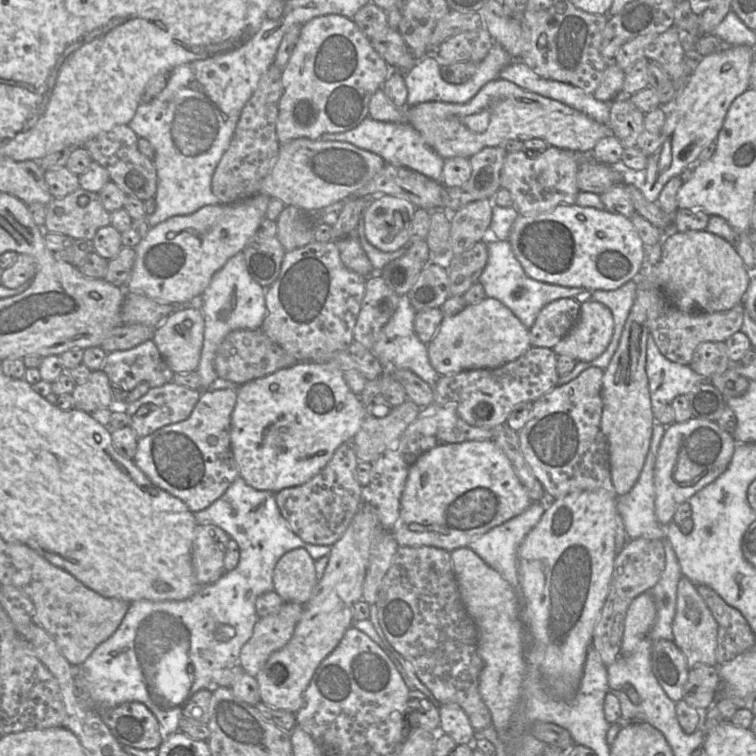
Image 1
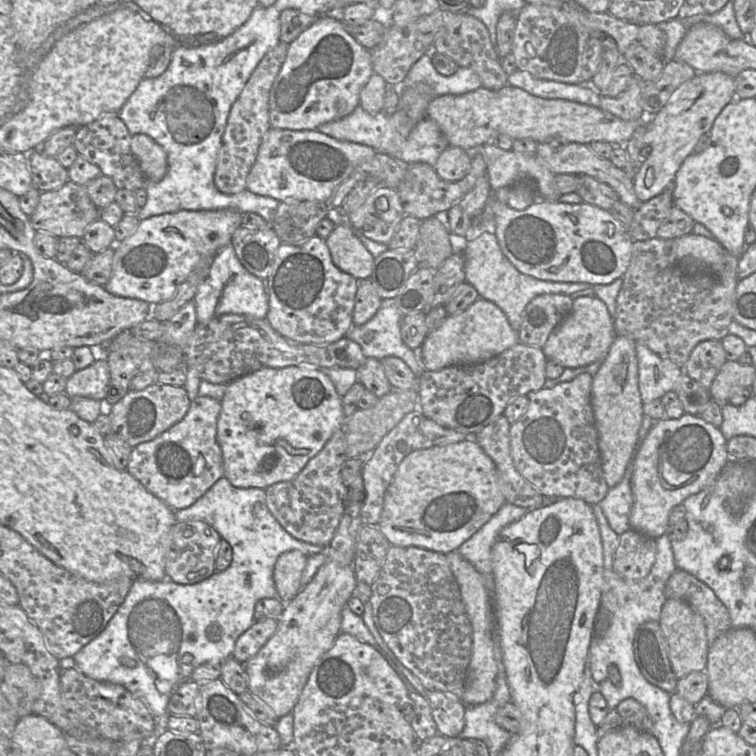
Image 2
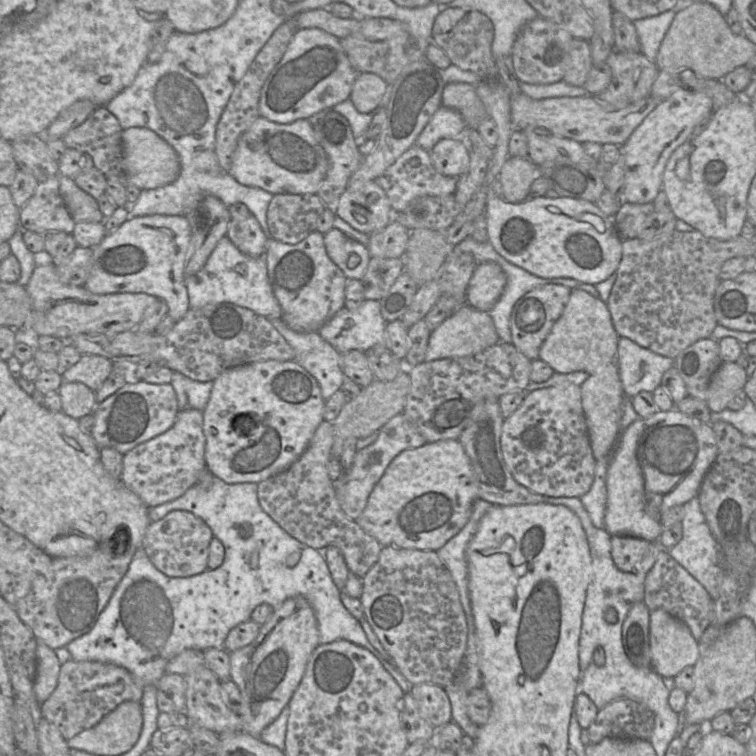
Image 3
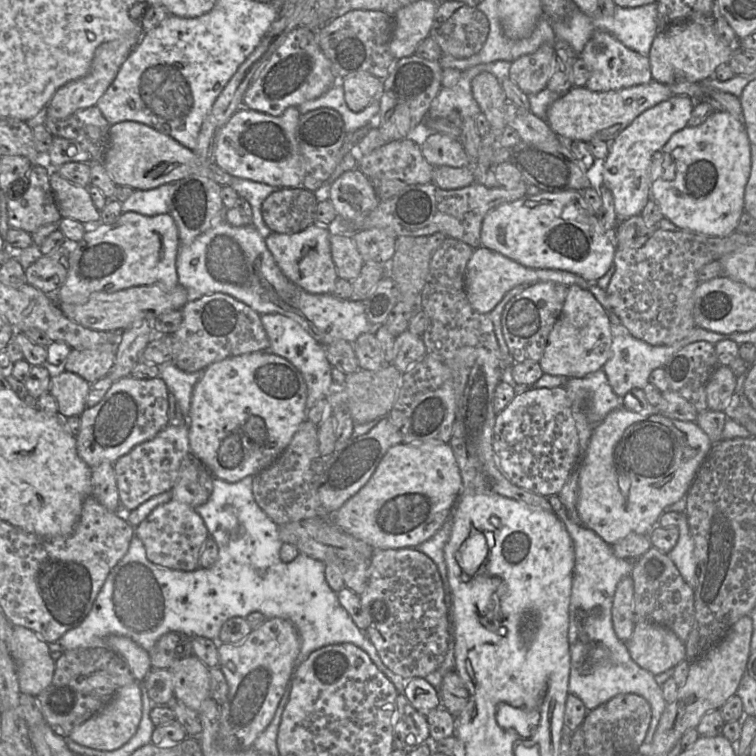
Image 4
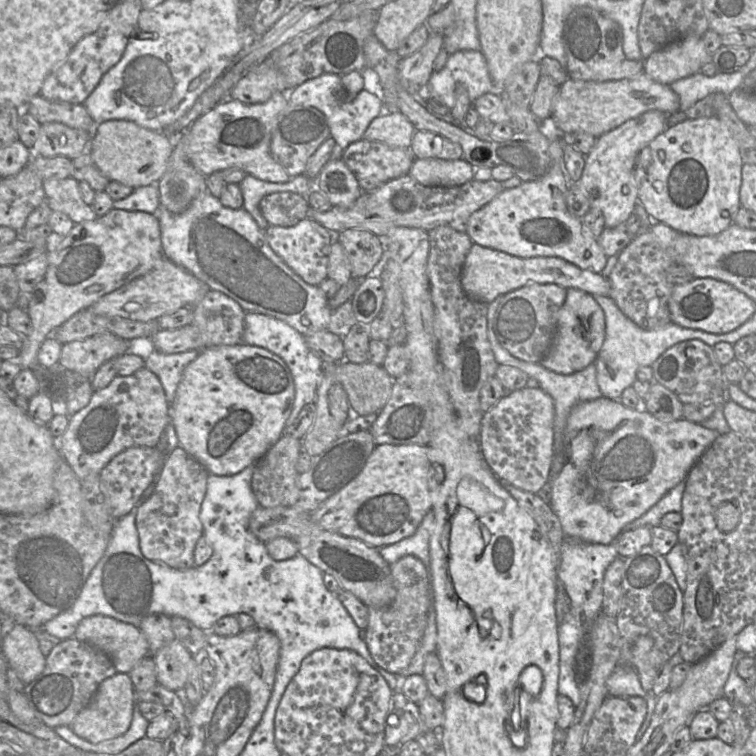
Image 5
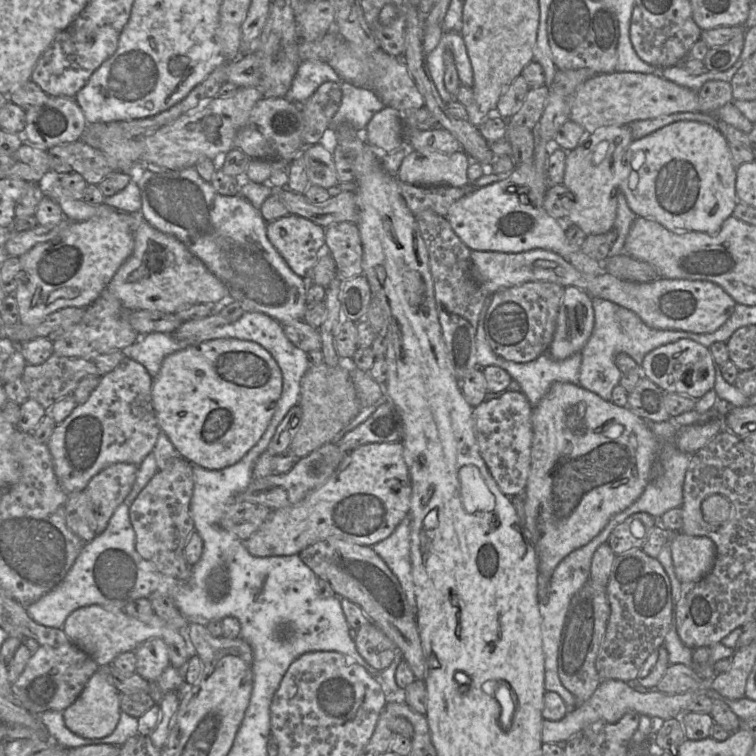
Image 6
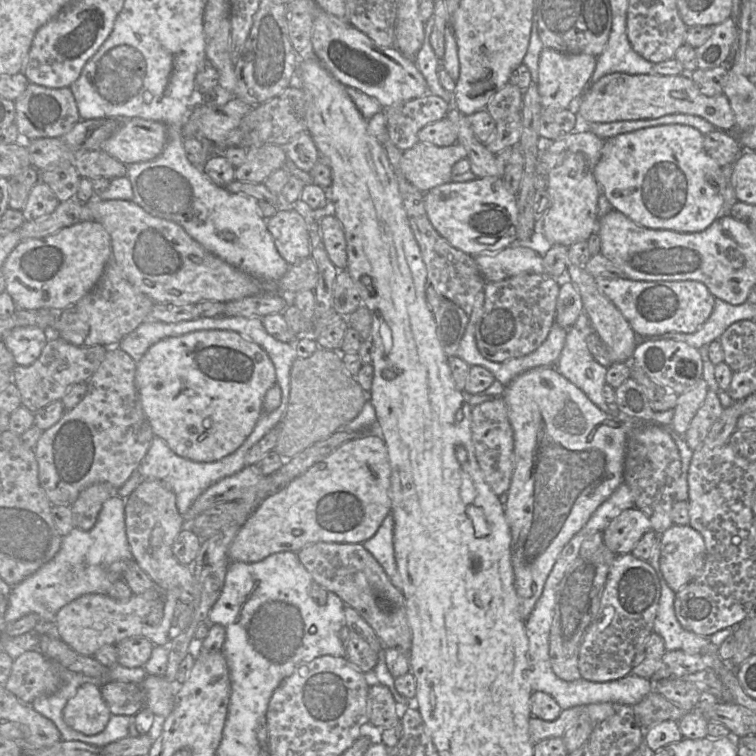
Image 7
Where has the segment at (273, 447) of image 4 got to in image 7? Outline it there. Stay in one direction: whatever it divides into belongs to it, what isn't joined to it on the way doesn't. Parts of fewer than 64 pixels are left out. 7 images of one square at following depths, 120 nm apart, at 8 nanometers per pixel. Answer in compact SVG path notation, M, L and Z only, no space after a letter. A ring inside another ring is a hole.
M199 330L177 337L164 338L152 345L136 365L135 385L143 412L154 436L161 438L178 456L195 462L214 462L237 450L251 434L263 414L263 401L267 390L276 383L274 365L267 353L256 343L234 331Z

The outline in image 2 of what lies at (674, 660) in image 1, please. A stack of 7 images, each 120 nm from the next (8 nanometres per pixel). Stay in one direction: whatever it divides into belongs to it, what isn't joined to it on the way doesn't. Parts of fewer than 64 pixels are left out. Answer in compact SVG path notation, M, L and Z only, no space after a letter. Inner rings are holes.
M658 621L641 624L634 635L633 652L645 679L662 690L676 692L678 678L668 658L667 642Z

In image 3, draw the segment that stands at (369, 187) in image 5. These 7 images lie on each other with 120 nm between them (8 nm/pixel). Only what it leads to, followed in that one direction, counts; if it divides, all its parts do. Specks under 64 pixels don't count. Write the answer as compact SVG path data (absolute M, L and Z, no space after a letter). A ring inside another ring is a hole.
M414 144L374 181L384 190L393 212L400 212L415 198L454 194L458 179L438 173L432 165L429 152Z

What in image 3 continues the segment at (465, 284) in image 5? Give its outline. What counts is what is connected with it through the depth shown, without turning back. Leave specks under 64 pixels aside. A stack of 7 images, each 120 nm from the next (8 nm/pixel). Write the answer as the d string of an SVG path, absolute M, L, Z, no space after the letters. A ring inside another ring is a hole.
M497 263L476 265L466 291L467 304L489 312L501 296L505 284L506 275Z

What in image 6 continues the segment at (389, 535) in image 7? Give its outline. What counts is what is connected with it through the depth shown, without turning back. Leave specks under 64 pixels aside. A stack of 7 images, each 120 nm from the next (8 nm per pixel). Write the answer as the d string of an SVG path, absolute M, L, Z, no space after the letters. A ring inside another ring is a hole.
M407 515L389 537L371 547L399 580L416 617L417 604L410 559L410 532L411 519Z

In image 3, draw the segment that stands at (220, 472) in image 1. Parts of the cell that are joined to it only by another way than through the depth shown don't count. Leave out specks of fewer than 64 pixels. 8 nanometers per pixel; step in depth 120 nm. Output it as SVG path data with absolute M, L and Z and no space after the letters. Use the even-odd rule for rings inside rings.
M194 408L179 411L172 427L164 433L138 444L123 456L122 483L147 507L154 507L182 496L196 485L207 468L203 413Z

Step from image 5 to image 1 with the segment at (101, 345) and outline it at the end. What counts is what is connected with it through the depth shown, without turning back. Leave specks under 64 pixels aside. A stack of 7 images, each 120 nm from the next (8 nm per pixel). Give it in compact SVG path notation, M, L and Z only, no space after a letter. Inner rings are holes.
M103 369L92 371L85 383L76 384L71 395L74 408L86 413L114 405L109 378Z

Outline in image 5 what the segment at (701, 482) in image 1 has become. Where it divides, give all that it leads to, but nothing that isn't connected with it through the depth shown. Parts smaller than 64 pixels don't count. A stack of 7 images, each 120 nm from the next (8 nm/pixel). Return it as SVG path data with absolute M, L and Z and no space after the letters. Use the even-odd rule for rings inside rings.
M604 396L581 402L569 413L563 432L566 462L544 492L540 492L558 517L565 537L610 544L632 521L641 517L670 489L686 477L720 434L686 419L663 422L645 410L628 408Z

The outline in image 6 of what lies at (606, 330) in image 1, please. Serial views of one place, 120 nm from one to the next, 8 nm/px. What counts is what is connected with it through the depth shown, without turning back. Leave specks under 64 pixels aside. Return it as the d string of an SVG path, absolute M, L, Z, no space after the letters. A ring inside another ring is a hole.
M566 287L548 351L550 356L565 360L580 353L592 334L594 323L592 297L578 287Z

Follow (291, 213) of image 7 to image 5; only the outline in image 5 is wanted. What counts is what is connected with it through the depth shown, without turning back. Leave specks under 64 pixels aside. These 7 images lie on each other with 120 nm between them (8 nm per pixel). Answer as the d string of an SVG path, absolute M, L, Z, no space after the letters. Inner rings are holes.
M305 218L290 227L269 225L265 235L273 251L307 284L318 286L327 278L330 246L335 238L324 226Z

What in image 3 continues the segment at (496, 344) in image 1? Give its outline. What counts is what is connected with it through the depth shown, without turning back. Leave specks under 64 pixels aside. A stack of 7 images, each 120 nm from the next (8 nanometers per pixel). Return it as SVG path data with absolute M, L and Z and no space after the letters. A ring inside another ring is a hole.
M465 303L431 332L424 361L473 355L497 344L499 341L489 312L475 309Z

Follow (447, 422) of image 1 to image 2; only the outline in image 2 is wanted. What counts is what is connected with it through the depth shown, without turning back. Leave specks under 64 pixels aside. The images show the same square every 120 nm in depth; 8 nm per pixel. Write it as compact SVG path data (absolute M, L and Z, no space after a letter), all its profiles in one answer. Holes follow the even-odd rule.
M419 409L406 414L401 421L382 438L371 453L365 453L358 457L364 462L361 469L365 490L365 499L360 511L362 523L371 526L378 524L383 509L385 491L393 480L400 462L412 451L473 439L473 435L474 434L466 434L443 427L424 416Z

